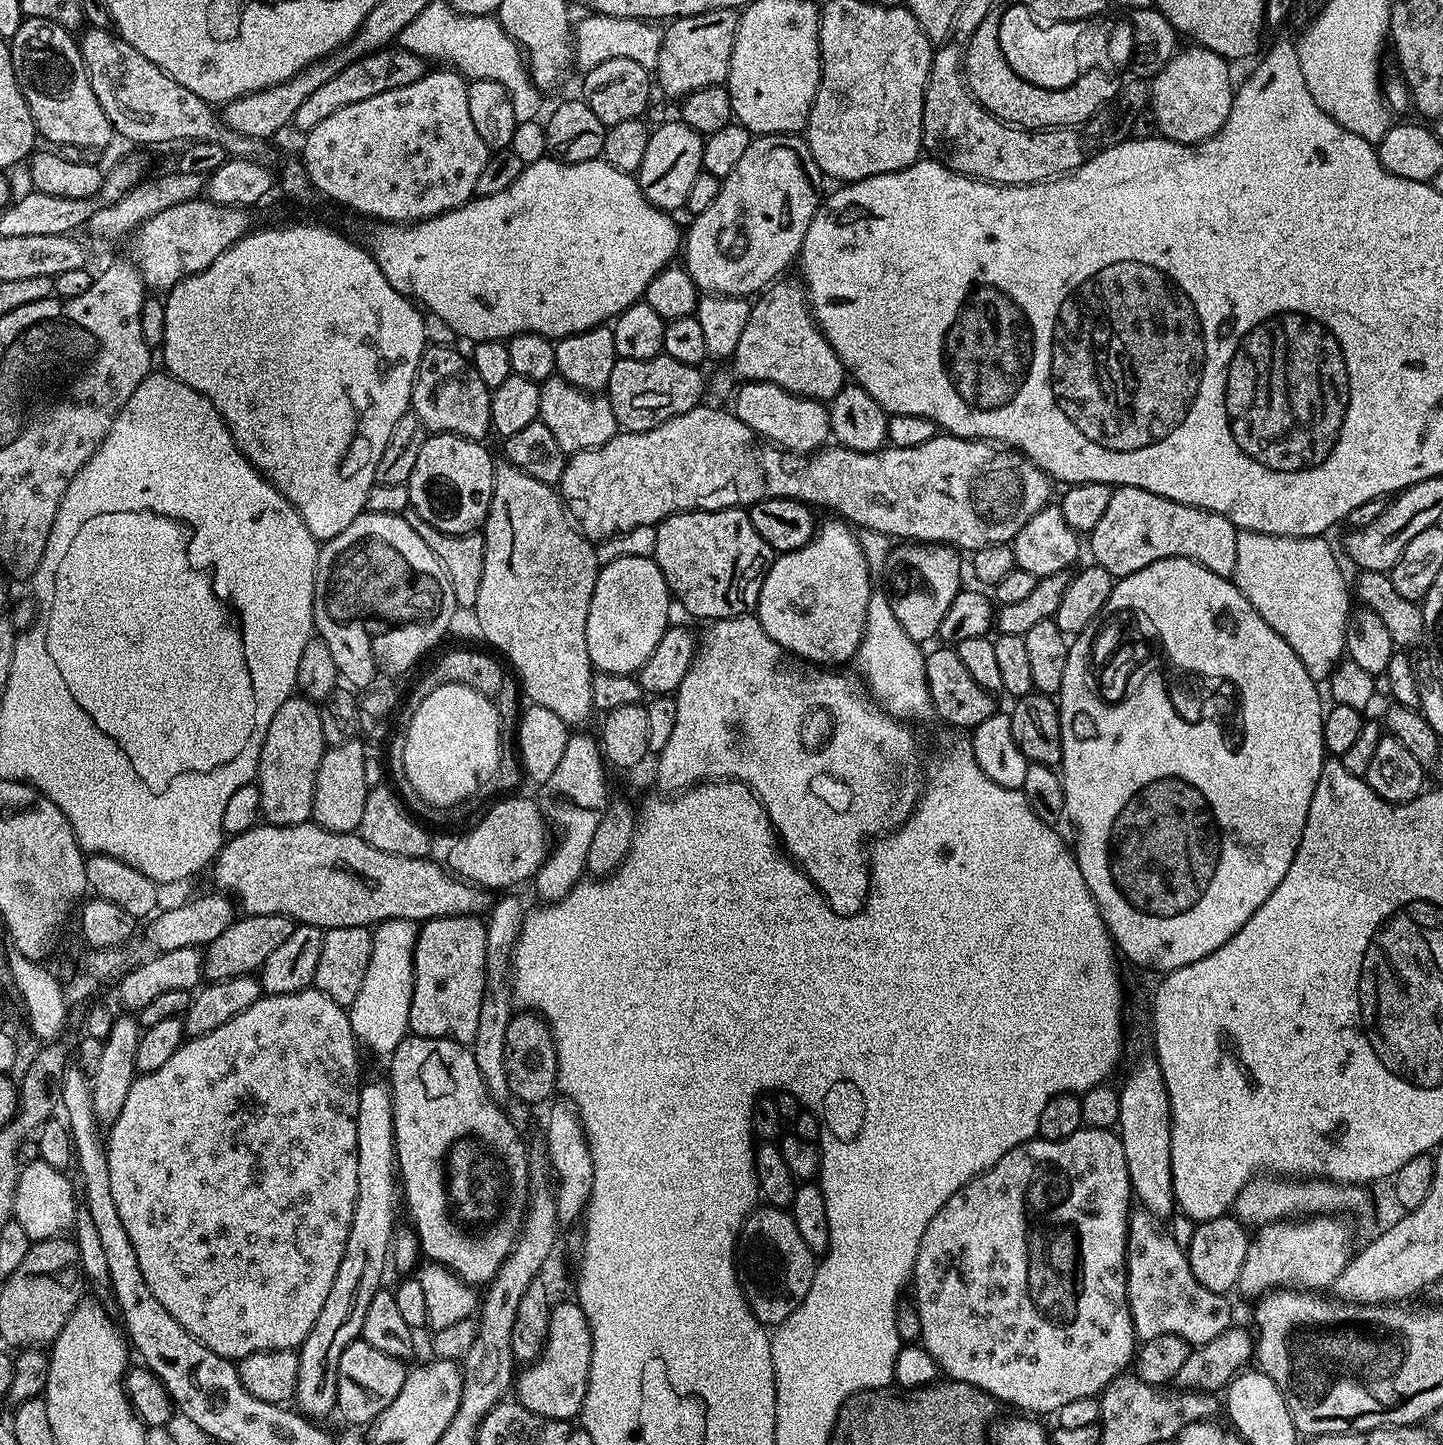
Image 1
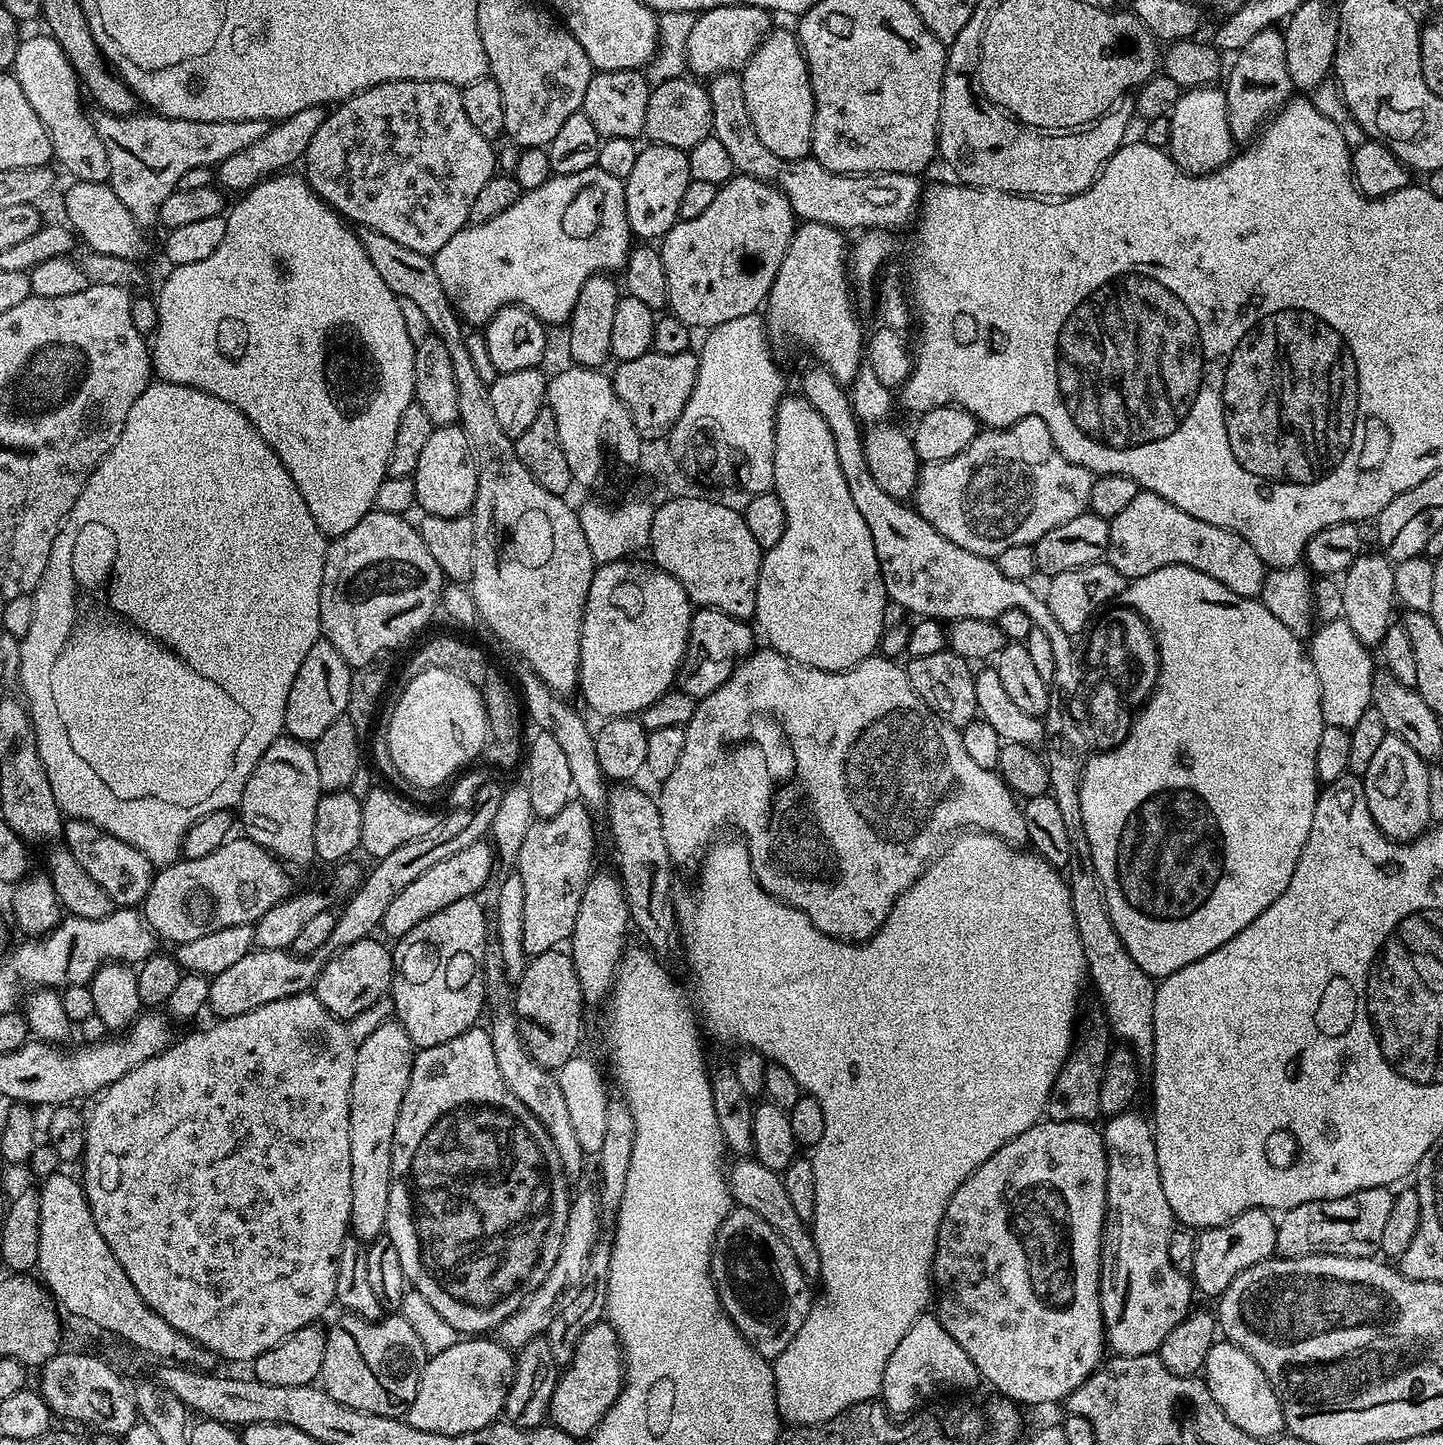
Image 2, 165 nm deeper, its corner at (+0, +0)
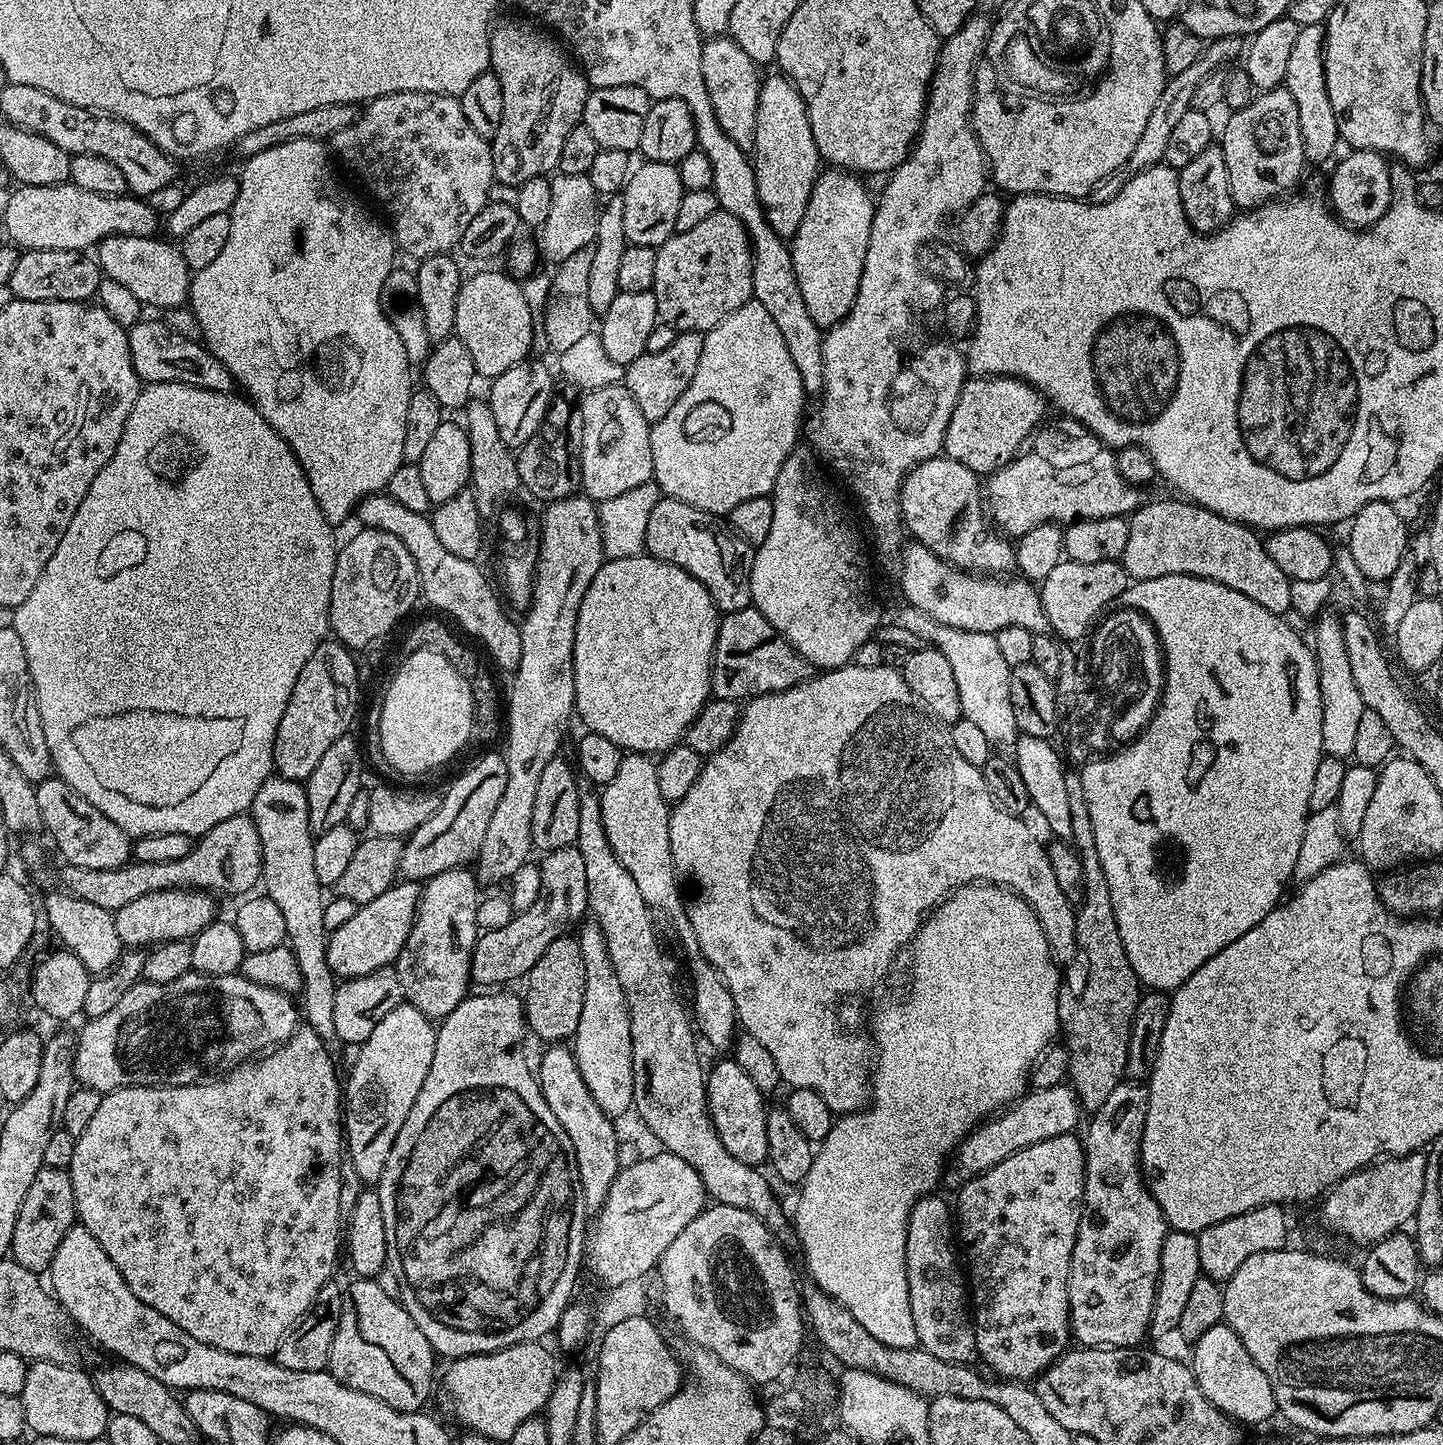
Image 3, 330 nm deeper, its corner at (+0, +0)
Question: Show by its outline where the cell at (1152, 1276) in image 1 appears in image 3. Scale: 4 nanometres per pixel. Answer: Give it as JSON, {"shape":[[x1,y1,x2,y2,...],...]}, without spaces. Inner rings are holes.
{"shape":[[1122,1082,1114,1086,1106,1102,1091,1113,1088,1140,1086,1136,1083,1141,1086,1157,1084,1209,1068,1275,1068,1323,1075,1343,1086,1348,1130,1348,1139,1345,1143,1341,1140,1339,1150,1332,1162,1242,1170,1229,1140,1170,1140,1147,1147,1113,1147,1087,1140,1082]]}

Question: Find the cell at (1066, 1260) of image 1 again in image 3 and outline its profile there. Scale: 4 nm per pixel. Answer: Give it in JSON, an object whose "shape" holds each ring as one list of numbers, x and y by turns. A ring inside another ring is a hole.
{"shape":[[1076,1134,1062,1135,1026,1146,1025,1149,1010,1154,1008,1158,1003,1158,1002,1162,998,1162,993,1168,987,1169,977,1176,972,1176,959,1185,957,1192,960,1193,956,1196,956,1204,954,1200,954,1220,958,1225,958,1244,962,1249,963,1259,966,1261,966,1280,970,1285,970,1311,972,1323,976,1326,976,1351,979,1359,981,1361,984,1359,997,1372,993,1373,1005,1381,1035,1381,1036,1377,1045,1372,1059,1356,1063,1356,1069,1347,1068,1275,1074,1254,1074,1242,1078,1238,1080,1215,1084,1209,1085,1163,1086,1157,1081,1137,1076,1137]]}

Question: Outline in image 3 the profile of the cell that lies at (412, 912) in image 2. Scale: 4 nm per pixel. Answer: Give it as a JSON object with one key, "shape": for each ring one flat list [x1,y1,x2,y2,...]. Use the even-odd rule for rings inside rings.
{"shape":[[416,882,392,884,386,894,374,898,374,902,359,905,350,922,331,929,328,936,328,969,333,976,351,978,395,965,406,938,410,938,416,909,420,907,421,891,421,885]]}

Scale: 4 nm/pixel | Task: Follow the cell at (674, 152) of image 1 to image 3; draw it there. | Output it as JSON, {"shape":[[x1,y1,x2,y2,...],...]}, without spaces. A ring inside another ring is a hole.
{"shape":[[649,160,631,173,622,193,625,205,626,234,629,244,659,248,676,232,678,205,682,203,682,178,678,178,675,164]]}

